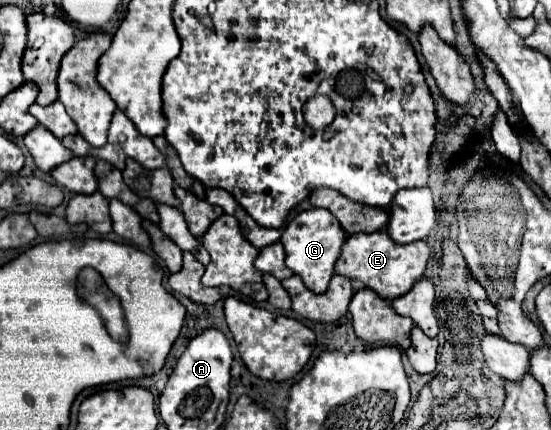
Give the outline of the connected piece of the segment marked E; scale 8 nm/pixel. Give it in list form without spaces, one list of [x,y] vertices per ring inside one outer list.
[[[387,231],[355,233],[355,235],[347,237],[347,241],[343,245],[343,253],[335,265],[335,273],[345,275],[349,279],[357,279],[357,281],[365,283],[365,287],[373,289],[379,297],[393,301],[393,299],[405,295],[421,279],[429,257],[431,257],[431,251],[425,241],[399,245],[389,237]]]

